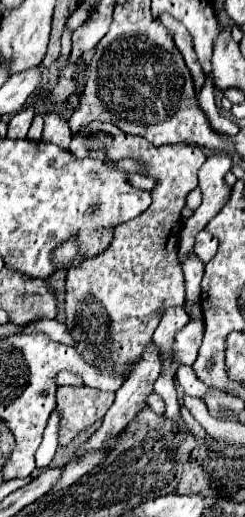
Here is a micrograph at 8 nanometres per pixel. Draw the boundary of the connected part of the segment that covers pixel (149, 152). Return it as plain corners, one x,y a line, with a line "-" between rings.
113,123
83,127
73,135
69,151
79,159
133,159
143,167
143,175
157,181
151,189
153,203
137,219
113,227
113,239
107,249
69,267
65,279
65,325
75,339
73,347
87,363
127,377
151,343
165,311
185,301
185,279
177,261
183,225
181,211
187,193
197,187
197,171
205,163
205,153
201,147
187,143
155,147
139,135
121,131

